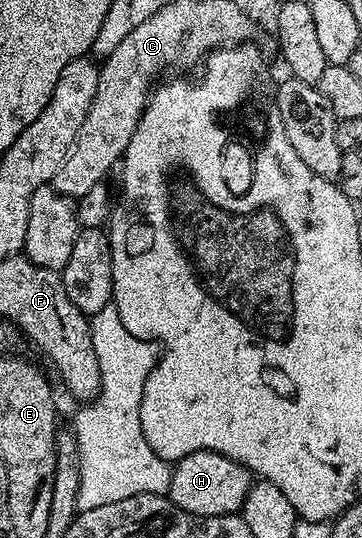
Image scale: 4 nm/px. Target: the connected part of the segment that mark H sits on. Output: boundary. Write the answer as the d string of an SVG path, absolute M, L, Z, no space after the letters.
M211 450L192 452L172 465L167 499L196 516L232 516L240 513L255 483L249 469Z

